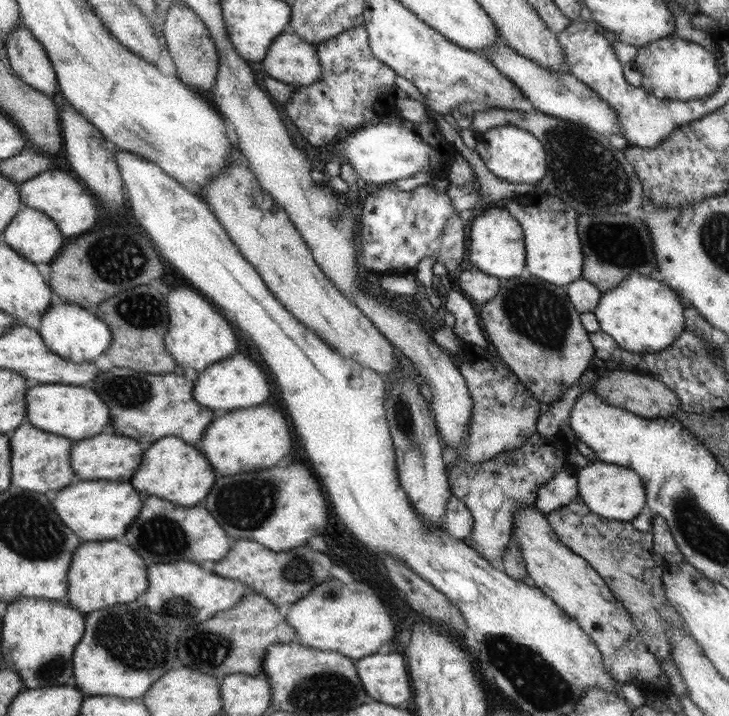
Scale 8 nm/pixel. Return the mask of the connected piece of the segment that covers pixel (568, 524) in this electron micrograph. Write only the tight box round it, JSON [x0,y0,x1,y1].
[545,495,687,660]

